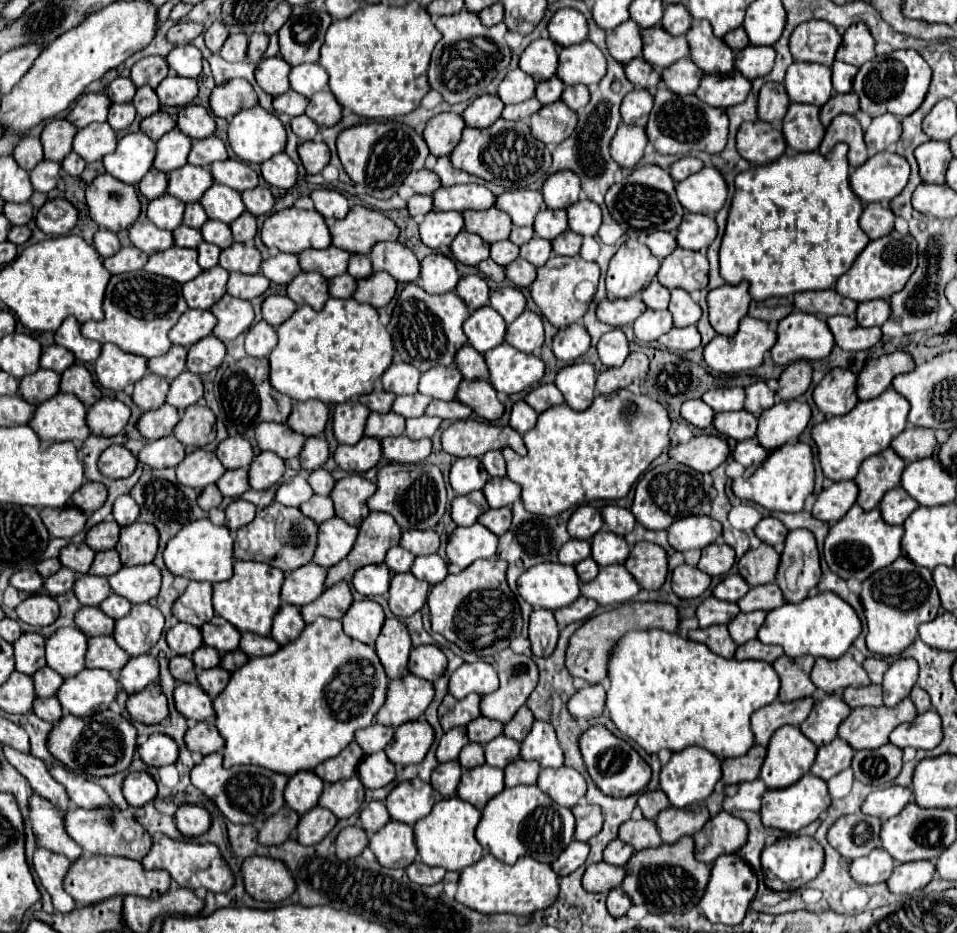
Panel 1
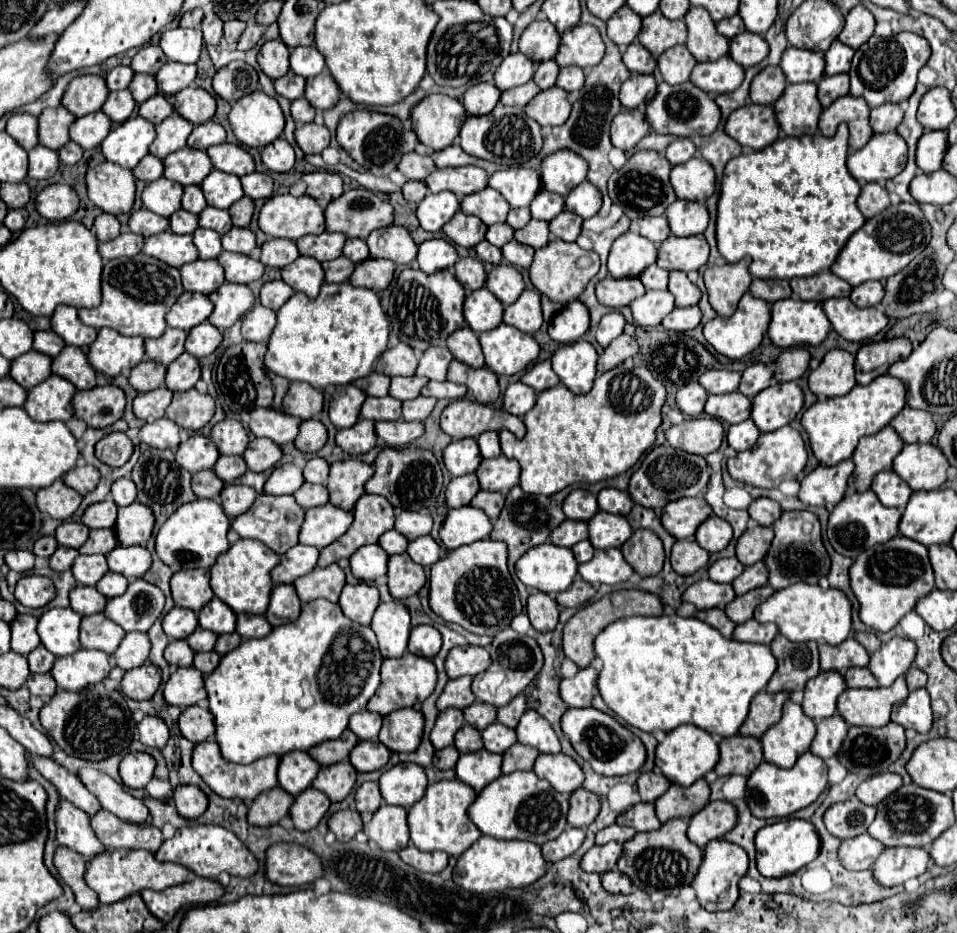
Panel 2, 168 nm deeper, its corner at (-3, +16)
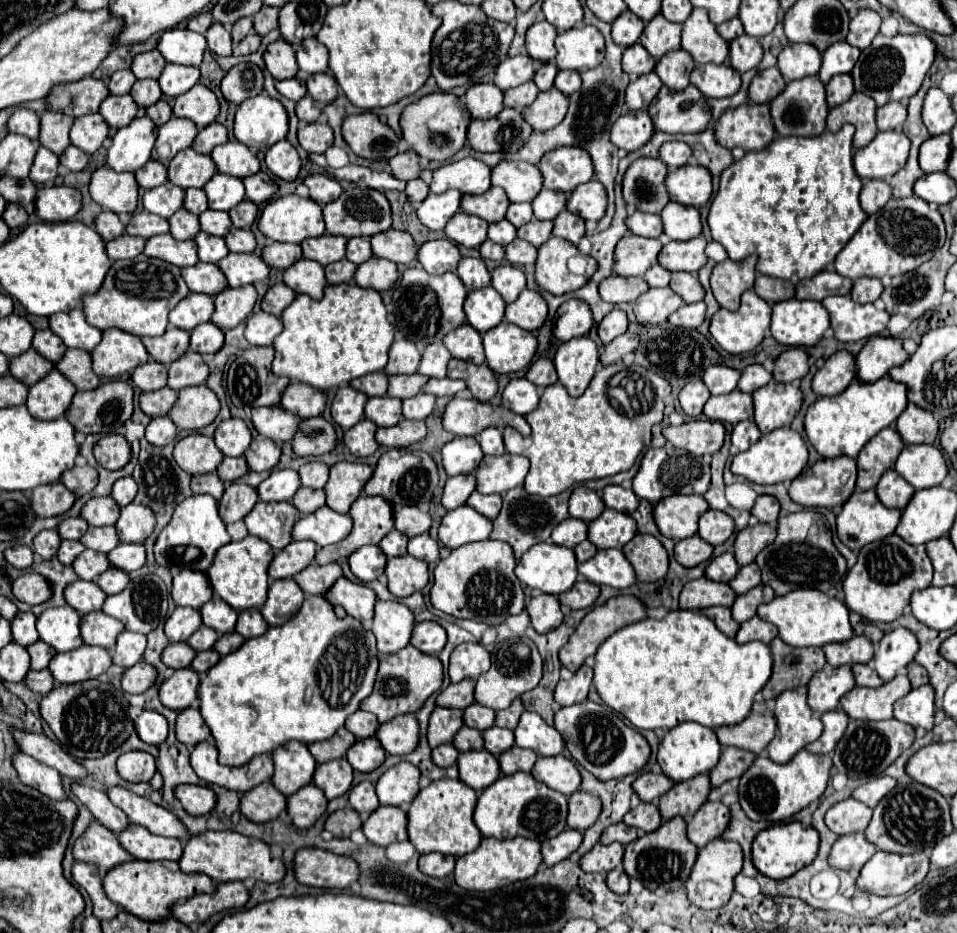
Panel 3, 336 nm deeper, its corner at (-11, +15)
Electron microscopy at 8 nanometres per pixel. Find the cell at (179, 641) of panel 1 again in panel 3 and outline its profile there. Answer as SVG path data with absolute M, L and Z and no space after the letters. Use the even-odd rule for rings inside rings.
M177 607L165 621L165 635L169 641L187 641L201 627L201 615L191 607Z

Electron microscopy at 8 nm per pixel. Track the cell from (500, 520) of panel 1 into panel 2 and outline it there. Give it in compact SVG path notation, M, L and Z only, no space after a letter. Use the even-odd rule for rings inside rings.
M481 490L471 500L471 506L481 508L491 520L497 520L499 512L503 510L503 500L505 500L505 496L501 492L485 492L485 490Z

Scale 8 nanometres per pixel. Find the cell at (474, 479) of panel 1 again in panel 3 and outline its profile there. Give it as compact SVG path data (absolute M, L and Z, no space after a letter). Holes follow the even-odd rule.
M455 437L441 449L441 455L443 455L443 469L451 477L473 473L483 457L483 451L475 437Z

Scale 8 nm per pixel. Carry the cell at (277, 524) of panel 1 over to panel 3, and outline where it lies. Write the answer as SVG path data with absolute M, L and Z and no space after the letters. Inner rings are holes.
M259 501L245 517L245 525L251 535L267 541L273 549L283 549L291 543L291 529L299 517L299 511L289 501Z

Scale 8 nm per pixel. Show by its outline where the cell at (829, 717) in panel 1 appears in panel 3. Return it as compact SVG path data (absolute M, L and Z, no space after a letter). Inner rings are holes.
M825 665L823 671L815 673L807 683L809 689L809 707L815 713L827 713L837 709L839 699L855 687L853 671L849 665L829 667Z

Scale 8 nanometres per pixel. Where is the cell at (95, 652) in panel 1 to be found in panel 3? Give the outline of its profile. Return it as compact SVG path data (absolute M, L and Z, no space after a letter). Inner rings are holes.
M93 611L81 617L81 639L87 645L113 647L117 635L123 631L123 623L105 615L103 611Z

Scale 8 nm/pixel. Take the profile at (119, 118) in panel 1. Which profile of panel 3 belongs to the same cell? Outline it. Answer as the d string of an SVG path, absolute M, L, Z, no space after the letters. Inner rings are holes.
M109 95L101 107L99 107L99 113L101 117L105 119L105 123L113 129L121 129L125 125L131 123L131 119L135 117L137 113L137 103L133 101L131 95Z

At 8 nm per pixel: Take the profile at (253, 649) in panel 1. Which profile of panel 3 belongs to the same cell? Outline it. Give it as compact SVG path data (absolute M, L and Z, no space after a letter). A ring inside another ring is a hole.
M245 609L245 611L239 611L239 619L237 619L237 625L235 625L235 631L243 637L243 639L251 639L251 637L259 637L267 631L267 623L261 615L259 609Z

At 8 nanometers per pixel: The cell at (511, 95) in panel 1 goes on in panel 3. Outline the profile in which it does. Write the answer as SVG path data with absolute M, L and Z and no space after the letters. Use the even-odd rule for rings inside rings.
M527 55L507 57L495 69L495 85L505 91L531 81L533 75L535 75L535 61L531 57Z

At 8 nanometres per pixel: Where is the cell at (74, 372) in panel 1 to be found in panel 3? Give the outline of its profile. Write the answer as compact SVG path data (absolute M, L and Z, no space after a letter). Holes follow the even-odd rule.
M67 349L61 361L55 365L79 391L95 389L101 379L91 369L91 355L83 349Z

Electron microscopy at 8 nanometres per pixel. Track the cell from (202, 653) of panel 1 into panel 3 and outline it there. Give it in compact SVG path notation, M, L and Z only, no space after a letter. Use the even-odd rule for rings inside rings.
M201 627L201 629L197 629L197 633L193 633L189 639L187 639L187 645L191 647L191 649L195 649L197 653L199 651L207 651L207 649L211 649L213 645L215 645L215 641L217 641L217 633L213 631L213 629L209 629L209 627Z

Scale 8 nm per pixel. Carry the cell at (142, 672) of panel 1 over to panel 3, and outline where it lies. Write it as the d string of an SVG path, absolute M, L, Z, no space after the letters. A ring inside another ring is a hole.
M123 631L119 633L115 647L111 651L113 663L121 665L121 667L131 667L135 665L143 653L145 653L145 645L147 645L147 637L139 635L139 633L131 633L131 631Z

